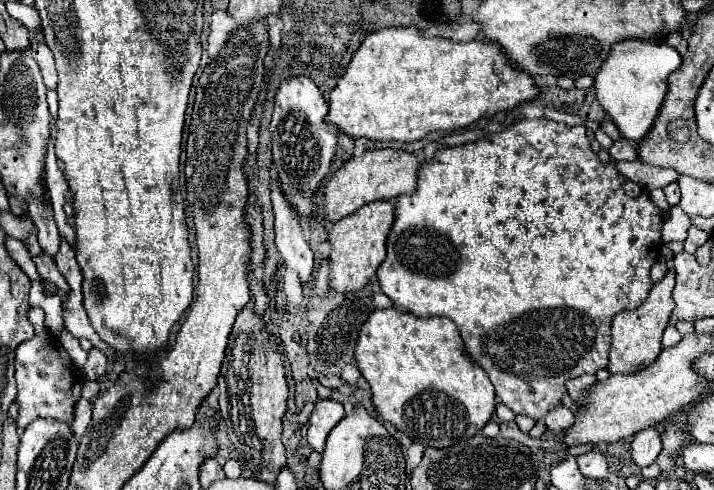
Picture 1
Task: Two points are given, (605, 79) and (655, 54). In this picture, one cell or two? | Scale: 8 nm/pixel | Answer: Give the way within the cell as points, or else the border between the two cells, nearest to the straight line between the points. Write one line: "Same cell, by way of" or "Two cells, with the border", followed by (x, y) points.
Same cell, by way of (630, 64)

